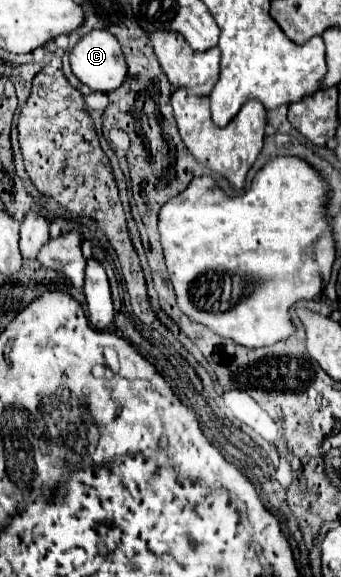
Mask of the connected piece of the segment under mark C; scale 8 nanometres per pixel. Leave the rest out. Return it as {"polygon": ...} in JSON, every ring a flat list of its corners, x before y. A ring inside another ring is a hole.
{"polygon":[[90,30,88,34,84,34,76,42,76,46,70,50,70,66,72,66,74,76,82,84,86,84,90,90,98,90,98,92,116,90,126,78,124,54,118,46,118,40,106,30]]}

